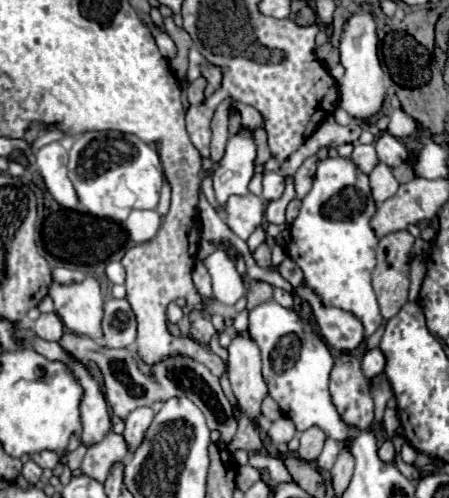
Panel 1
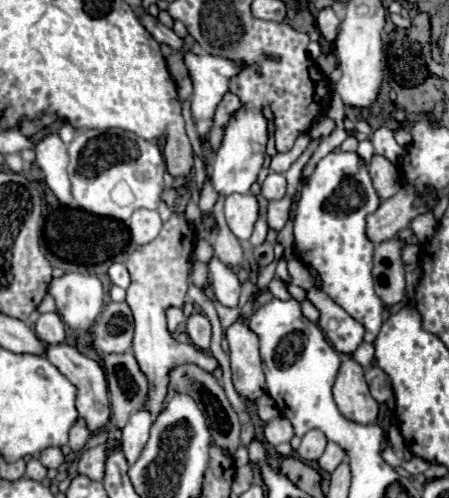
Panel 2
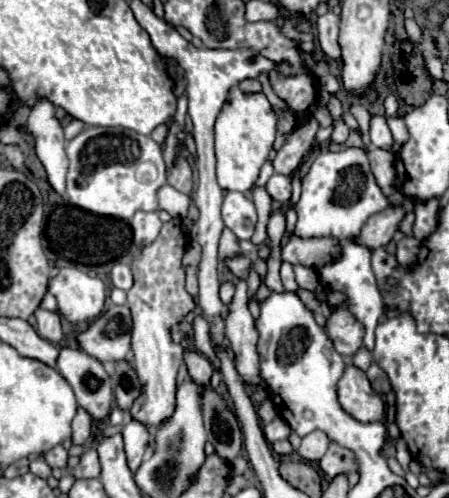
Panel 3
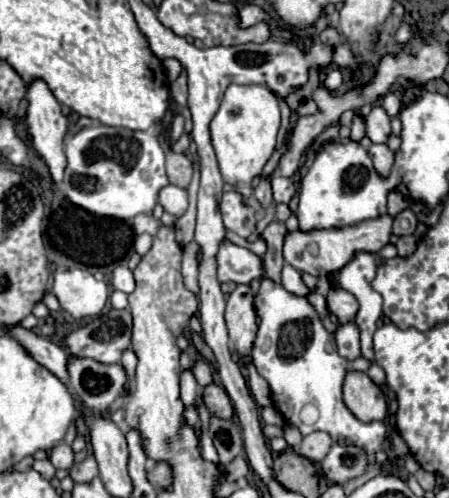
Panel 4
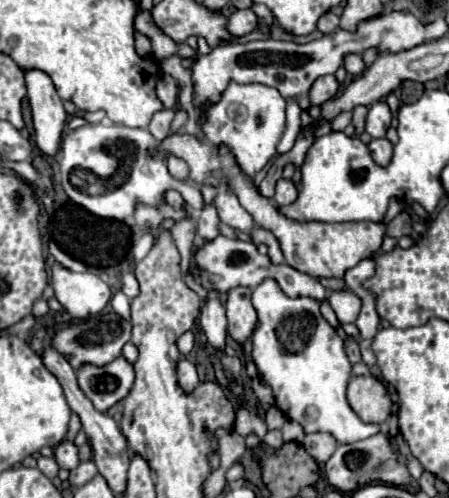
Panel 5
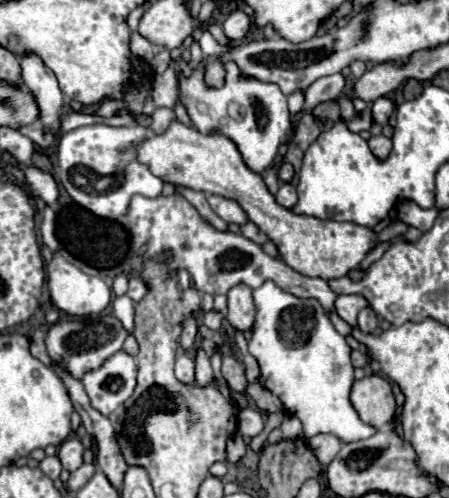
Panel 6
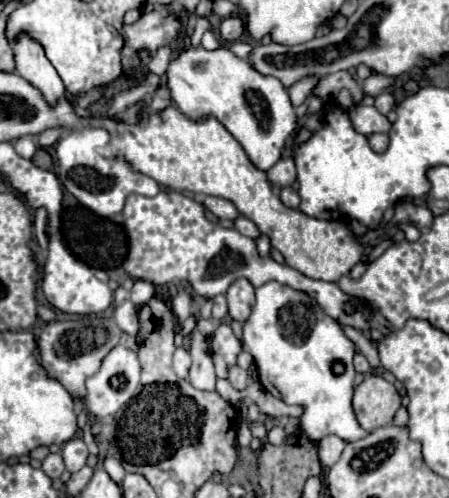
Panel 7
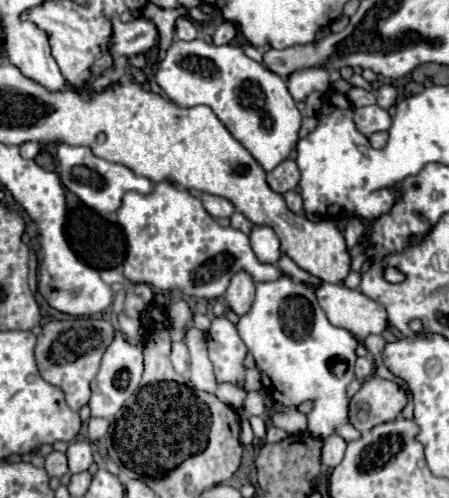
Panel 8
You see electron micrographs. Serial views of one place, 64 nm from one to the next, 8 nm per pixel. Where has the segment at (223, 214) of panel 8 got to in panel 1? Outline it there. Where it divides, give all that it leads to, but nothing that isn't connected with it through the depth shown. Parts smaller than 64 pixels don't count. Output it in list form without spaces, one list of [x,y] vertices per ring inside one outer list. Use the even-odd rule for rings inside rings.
[[[254,194],[246,196],[230,196],[226,202],[226,224],[230,230],[248,240],[248,236],[264,222],[264,200]]]

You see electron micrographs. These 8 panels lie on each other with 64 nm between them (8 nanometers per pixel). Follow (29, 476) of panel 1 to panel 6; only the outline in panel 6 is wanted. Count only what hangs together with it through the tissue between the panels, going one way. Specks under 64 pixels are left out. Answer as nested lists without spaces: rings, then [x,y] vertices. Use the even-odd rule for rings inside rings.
[[[46,456],[42,462],[40,462],[40,470],[50,476],[52,480],[56,480],[62,472],[62,464],[60,464],[60,458],[58,456]]]

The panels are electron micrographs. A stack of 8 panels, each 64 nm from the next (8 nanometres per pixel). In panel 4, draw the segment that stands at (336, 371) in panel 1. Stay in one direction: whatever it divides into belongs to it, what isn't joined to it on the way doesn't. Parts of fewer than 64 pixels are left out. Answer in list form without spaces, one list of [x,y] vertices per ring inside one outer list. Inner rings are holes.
[[[348,372],[344,380],[344,404],[362,422],[384,420],[388,404],[382,390],[364,372]]]

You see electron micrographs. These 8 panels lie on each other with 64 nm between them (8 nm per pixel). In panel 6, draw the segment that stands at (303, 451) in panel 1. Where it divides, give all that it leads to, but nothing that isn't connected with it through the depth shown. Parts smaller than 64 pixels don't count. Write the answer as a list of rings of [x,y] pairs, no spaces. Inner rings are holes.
[[[320,434],[314,438],[308,438],[308,446],[312,448],[312,452],[316,452],[316,458],[320,460],[320,464],[328,466],[338,456],[342,448],[342,440],[336,438],[334,434]]]

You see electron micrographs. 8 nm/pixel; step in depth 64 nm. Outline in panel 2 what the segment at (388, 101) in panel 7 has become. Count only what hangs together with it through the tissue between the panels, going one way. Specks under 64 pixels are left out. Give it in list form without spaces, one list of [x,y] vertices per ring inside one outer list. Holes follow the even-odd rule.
[[[380,126],[372,132],[372,144],[376,148],[376,154],[382,154],[382,156],[388,156],[388,160],[392,160],[394,164],[400,160],[400,156],[404,154],[404,148],[396,144],[394,140],[394,134],[388,126]]]

